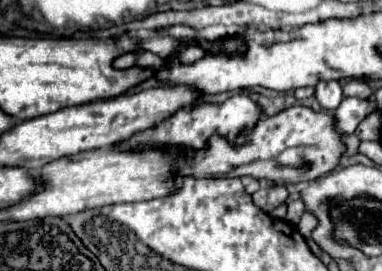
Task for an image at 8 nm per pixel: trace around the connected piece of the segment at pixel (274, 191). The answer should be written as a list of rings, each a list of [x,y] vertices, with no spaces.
[[[263,183],[261,189],[257,193],[253,193],[255,205],[259,209],[263,209],[265,213],[271,213],[275,207],[285,203],[287,197],[289,197],[287,187],[285,185],[273,185],[273,183]]]

